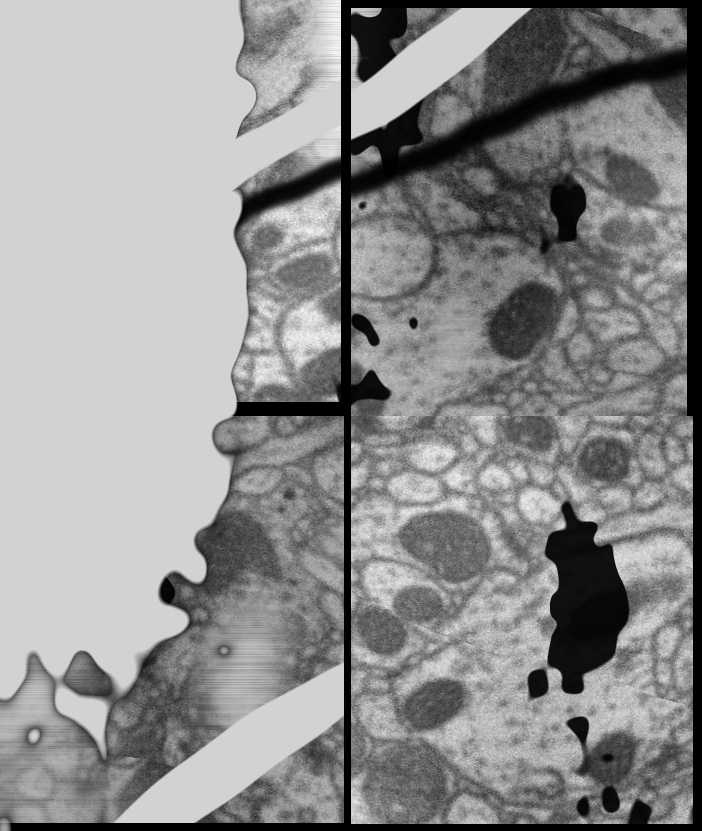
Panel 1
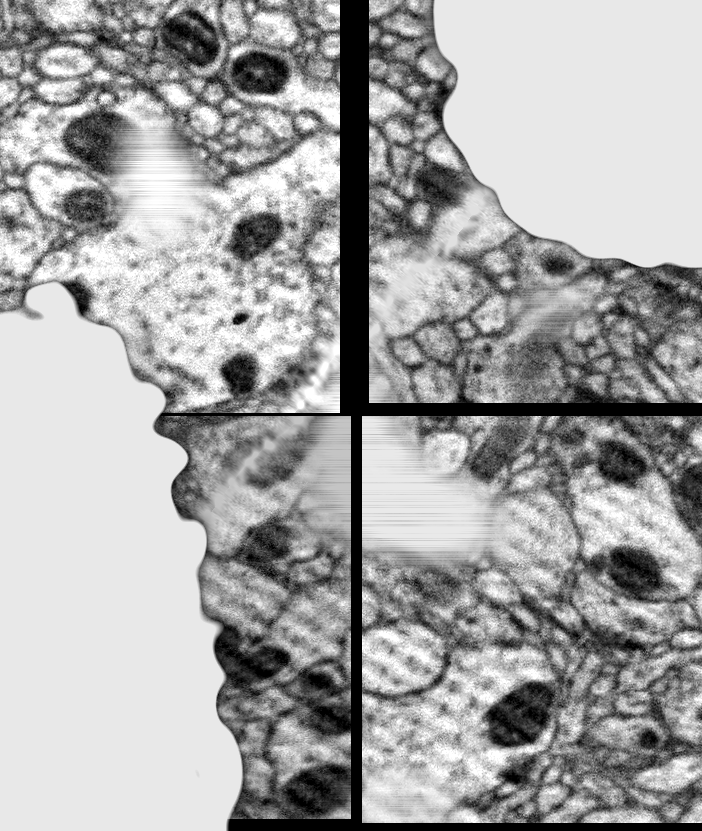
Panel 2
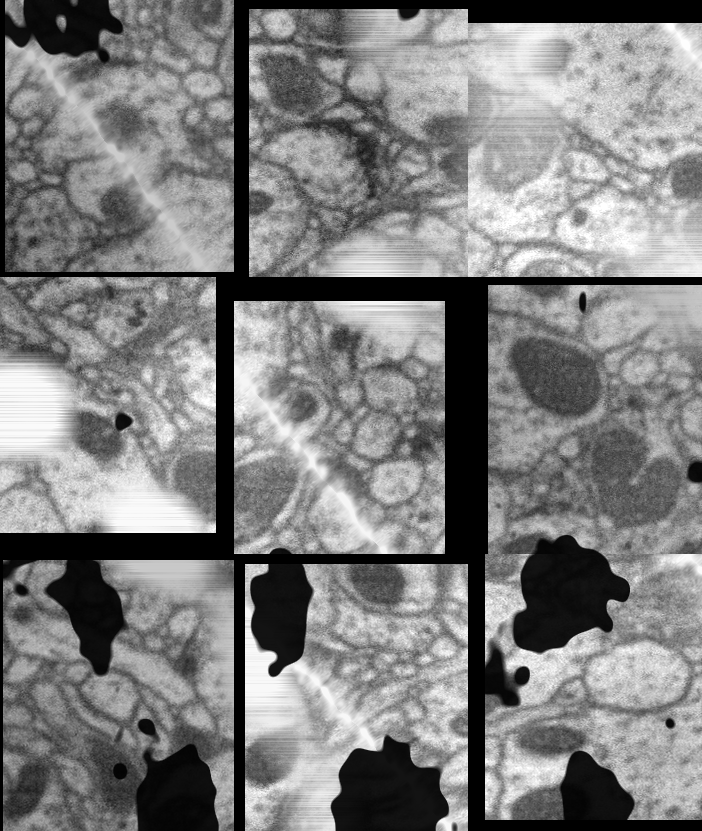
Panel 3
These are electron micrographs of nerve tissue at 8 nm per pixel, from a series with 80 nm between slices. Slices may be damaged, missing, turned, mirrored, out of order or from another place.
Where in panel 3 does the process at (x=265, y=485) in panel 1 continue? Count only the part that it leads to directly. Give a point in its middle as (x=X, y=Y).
(x=637, y=369)

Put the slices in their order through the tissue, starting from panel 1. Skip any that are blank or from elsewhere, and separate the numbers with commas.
1, 2, 3

